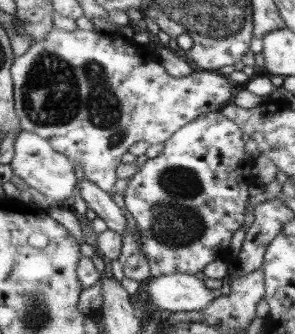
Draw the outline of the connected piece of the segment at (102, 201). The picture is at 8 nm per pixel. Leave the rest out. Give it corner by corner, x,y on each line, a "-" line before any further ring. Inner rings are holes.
83,178
77,186
79,198
86,204
86,208
92,210
97,218
105,221
109,230
116,232
119,236
126,225
125,218
121,215
119,208
111,199
111,194
103,192
94,186
89,180

